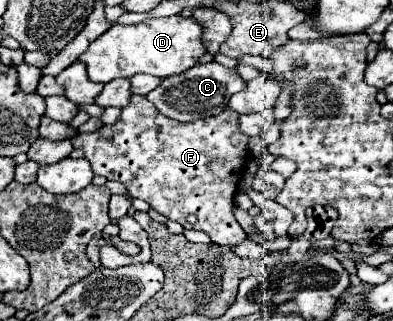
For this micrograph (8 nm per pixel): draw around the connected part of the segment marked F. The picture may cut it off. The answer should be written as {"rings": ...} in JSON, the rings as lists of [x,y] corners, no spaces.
{"rings":[[[133,96],[129,106],[123,108],[123,114],[117,124],[103,126],[91,134],[77,134],[71,138],[73,148],[81,148],[85,160],[89,160],[91,170],[107,180],[121,182],[133,198],[141,198],[149,202],[151,208],[165,214],[169,220],[175,220],[185,226],[185,216],[195,214],[197,222],[193,224],[195,230],[203,230],[211,236],[213,244],[229,244],[237,246],[247,236],[239,222],[233,216],[235,210],[235,192],[239,188],[241,170],[249,158],[245,136],[239,130],[239,114],[231,108],[225,108],[221,114],[195,120],[195,122],[177,122],[173,118],[163,116],[145,96]]]}

